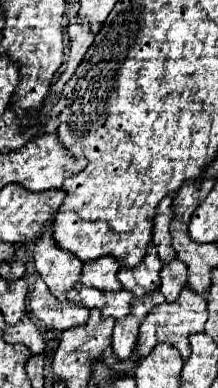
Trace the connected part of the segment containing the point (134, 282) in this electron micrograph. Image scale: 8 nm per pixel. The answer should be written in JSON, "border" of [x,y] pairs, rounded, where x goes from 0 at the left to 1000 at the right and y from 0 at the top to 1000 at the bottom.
{"border":[[[702,626],[683,631],[674,642],[674,657],[665,668],[647,673],[647,683],[628,688],[564,688],[537,714],[564,735],[564,745],[601,750],[628,771],[647,765],[674,765],[693,750],[720,750],[729,735],[739,735],[739,719],[729,719],[729,704],[739,704],[739,668],[720,662],[720,642],[702,642]]]}

